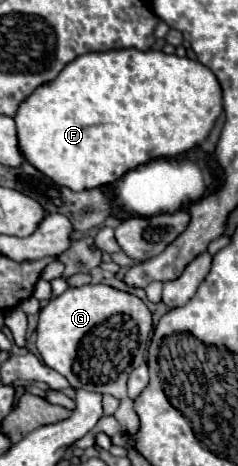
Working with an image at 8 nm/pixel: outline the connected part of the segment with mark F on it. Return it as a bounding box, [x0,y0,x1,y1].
[16,49,222,191]

